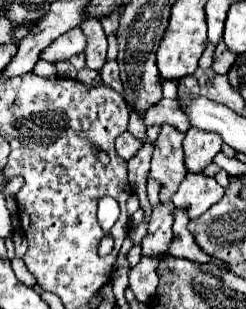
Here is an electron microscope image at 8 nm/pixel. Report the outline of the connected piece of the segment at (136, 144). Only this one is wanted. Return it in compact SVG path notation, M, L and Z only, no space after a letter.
M130 132L120 134L120 138L116 138L116 152L122 160L130 160L132 156L136 156L136 152L142 148L142 142L136 140Z

